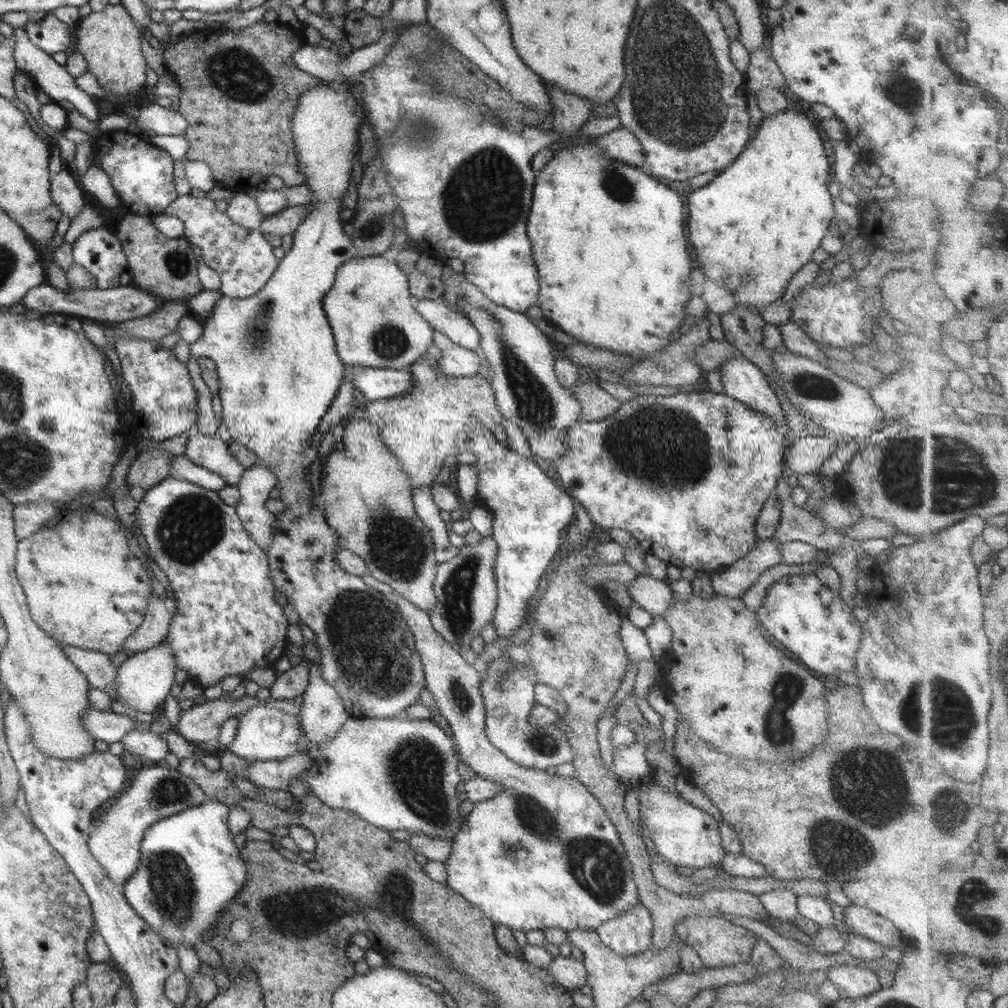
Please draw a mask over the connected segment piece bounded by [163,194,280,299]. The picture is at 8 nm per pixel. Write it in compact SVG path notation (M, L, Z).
M179 196L163 214L176 216L184 223L183 237L201 248L201 259L218 272L223 296L250 299L270 281L280 259L273 253L273 246L260 230L250 230L234 224L226 213L216 209L214 201L207 197Z

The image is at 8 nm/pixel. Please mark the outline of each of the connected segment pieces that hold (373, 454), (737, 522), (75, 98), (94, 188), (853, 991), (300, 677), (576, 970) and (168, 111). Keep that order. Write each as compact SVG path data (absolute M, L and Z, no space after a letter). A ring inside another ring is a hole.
M358 398L342 435L343 449L331 452L323 464L320 492L322 513L336 532L340 547L360 557L372 578L388 584L390 590L396 590L415 607L429 612L436 602L433 584L438 562L434 558L434 539L416 514L410 477L404 472L403 462L387 448L379 428L371 425L371 420L366 418L366 403L364 398Z
M685 391L669 396L656 396L654 393L636 394L632 400L621 403L621 407L604 420L592 423L584 423L579 420L565 432L565 441L567 442L567 452L561 454L557 460L553 460L554 468L549 470L569 496L584 507L594 524L609 531L611 529L626 530L638 540L647 554L656 556L668 565L673 564L681 569L689 566L695 571L705 572L709 575L728 568L740 558L747 556L757 546L756 522L763 505L782 479L785 468L783 458L787 452L786 438L770 417L748 408L745 404L726 396L724 392L712 393L712 391L704 393ZM608 426L610 426L610 452L608 452L608 444L606 444Z
M15 28L13 36L14 40L16 40L16 45L14 45L14 58L18 71L31 77L36 88L48 94L53 102L60 103L61 100L68 100L86 119L89 118L92 122L98 122L100 120L101 115L98 113L96 105L94 105L95 98L76 86L74 76L68 74L65 66L60 66L50 55L34 46L28 39L24 28Z
M94 162L84 175L80 178L77 176L77 178L81 188L86 190L88 194L92 194L102 206L120 207L117 192L114 190L108 175Z
M862 963L859 966L832 966L826 973L825 979L837 986L841 999L858 999L873 995L881 990L879 976L872 966Z
M308 659L301 660L296 668L291 668L277 676L269 688L270 698L288 700L288 698L302 695L309 683L309 664Z
M562 955L554 957L547 970L560 986L572 992L587 990L587 971L583 963Z
M152 101L140 106L139 111L138 122L143 133L150 128L154 134L172 139L182 136L189 128L185 117L173 107L165 108Z

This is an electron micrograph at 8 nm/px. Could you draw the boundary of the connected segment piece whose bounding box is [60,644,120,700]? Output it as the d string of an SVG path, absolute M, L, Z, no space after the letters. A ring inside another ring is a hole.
M68 644L60 646L68 660L86 677L90 688L103 690L113 700L117 698L115 678L120 666L112 662L111 655L68 646Z

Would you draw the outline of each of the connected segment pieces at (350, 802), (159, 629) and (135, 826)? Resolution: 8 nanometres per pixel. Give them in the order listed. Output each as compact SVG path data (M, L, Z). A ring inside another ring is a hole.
M350 716L334 740L319 746L310 742L306 754L312 760L312 769L295 777L329 807L354 811L378 828L388 831L407 829L412 837L443 838L452 844L462 830L465 817L459 814L458 791L463 782L458 773L457 749L453 738L430 719L398 721L392 717L362 719Z
M153 593L149 597L144 621L124 641L121 651L134 654L159 645L167 638L172 617L174 617L172 604L166 598Z
M154 764L149 768L142 768L136 771L131 787L124 792L120 792L113 801L106 805L106 817L98 827L94 827L95 831L91 833L87 841L89 851L102 865L111 881L114 881L117 885L122 885L138 868L138 860L141 859L140 843L147 828L157 820L178 814L178 812L192 808L195 805L204 804L207 799L203 788L200 788L194 779L181 775L176 769L171 770L164 764Z

